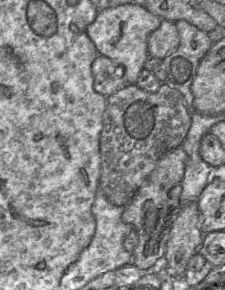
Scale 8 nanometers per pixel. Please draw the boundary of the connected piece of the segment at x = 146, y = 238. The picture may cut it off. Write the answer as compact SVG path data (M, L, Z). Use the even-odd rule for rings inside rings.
M182 146L164 154L122 213L123 222L132 225L137 231L138 243L132 252L132 264L142 271L148 271L166 252L172 224L181 209L180 196L186 160L187 154Z

